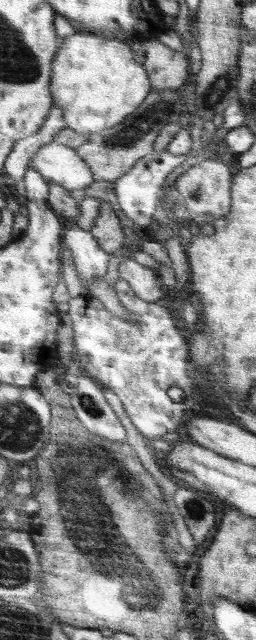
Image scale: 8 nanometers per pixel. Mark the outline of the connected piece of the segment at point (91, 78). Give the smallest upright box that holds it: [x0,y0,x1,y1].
[51,30,152,136]

